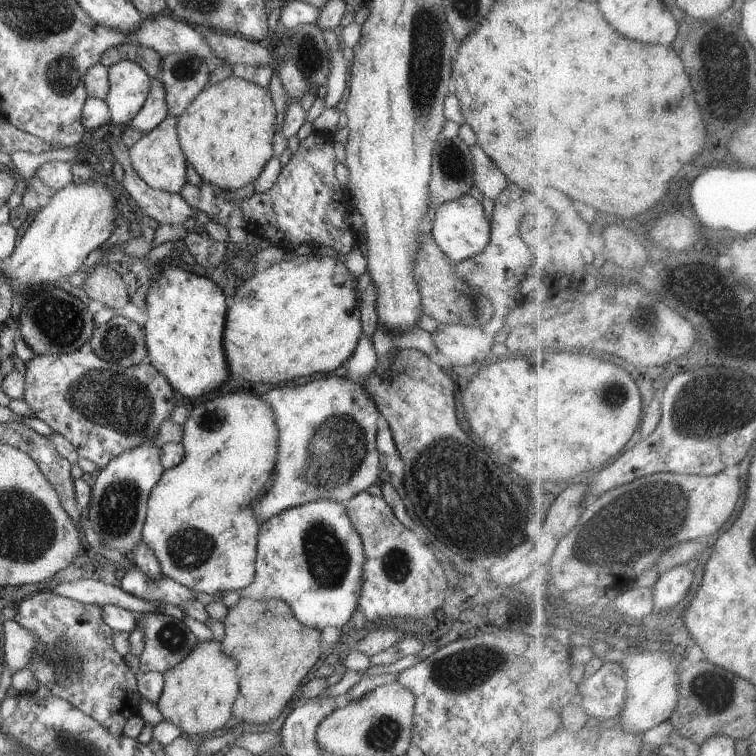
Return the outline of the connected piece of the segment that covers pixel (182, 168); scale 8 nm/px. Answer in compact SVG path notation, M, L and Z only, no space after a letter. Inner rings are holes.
M168 115L154 130L137 140L127 151L132 168L149 186L165 193L179 193L186 180L186 159L182 152L178 133L178 118Z

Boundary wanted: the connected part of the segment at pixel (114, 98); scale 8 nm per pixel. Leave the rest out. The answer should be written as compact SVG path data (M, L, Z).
M120 61L109 68L109 91L105 101L114 123L129 122L146 102L151 78L139 64Z

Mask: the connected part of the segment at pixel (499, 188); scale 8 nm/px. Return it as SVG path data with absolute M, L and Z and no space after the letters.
M476 143L469 147L472 155L473 179L483 196L488 196L492 201L506 190L508 182L502 171L494 164L484 149Z

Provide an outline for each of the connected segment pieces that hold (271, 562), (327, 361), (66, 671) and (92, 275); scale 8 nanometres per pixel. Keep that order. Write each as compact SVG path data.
M320 499L283 510L261 524L257 536L255 577L250 586L239 590L239 593L241 598L282 599L290 605L294 616L303 625L321 631L325 626L340 629L357 609L366 561L362 539L348 516L345 503Z
M316 253L311 255L301 255L289 261L281 260L277 264L267 264L261 270L248 277L237 288L234 298L232 298L232 307L226 313L225 327L222 335L223 347L227 358L229 374L242 378L246 382L262 382L264 384L282 384L292 382L296 378L308 378L312 374L330 374L344 361L350 359L362 336L362 327L360 323L360 299L357 288L357 278L346 268L344 262L338 261L334 256L328 253Z
M43 588L26 596L17 607L14 621L37 634L34 656L28 666L33 670L38 683L34 696L39 701L50 697L63 698L100 722L109 733L122 735L124 725L132 718L130 716L140 715L139 702L142 696L137 689L136 675L124 663L124 657L114 649L114 630L105 624L101 606L69 599Z
M96 264L89 270L89 275L81 287L89 297L98 300L103 306L112 308L117 314L129 302L126 283L110 264Z

